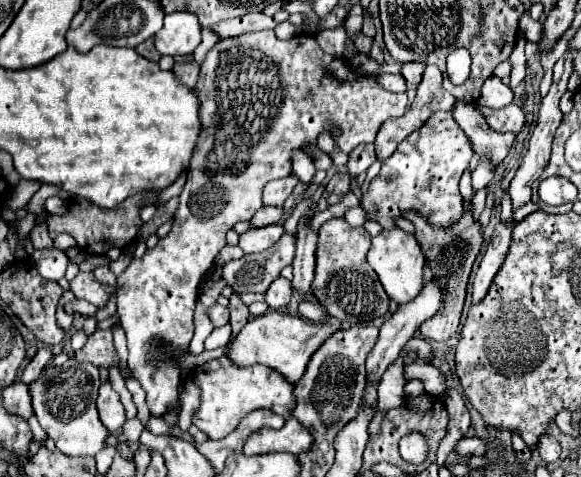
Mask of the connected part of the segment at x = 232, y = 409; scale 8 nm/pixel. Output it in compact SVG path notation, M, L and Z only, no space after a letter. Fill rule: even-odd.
M225 356L219 360L209 360L203 366L197 366L191 372L193 384L201 390L201 404L197 412L193 414L193 424L203 430L209 440L221 440L229 432L233 432L243 416L247 412L257 408L269 408L275 414L289 418L291 408L295 406L293 396L293 384L287 384L279 372L267 368L267 366L247 366L247 368L235 368Z

